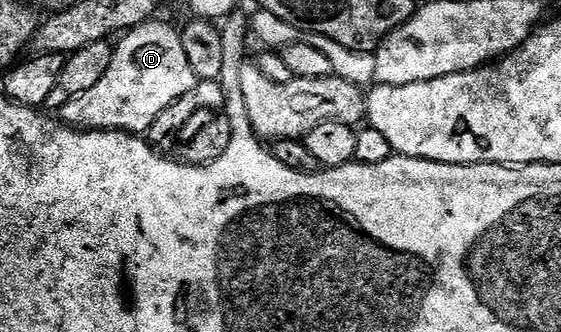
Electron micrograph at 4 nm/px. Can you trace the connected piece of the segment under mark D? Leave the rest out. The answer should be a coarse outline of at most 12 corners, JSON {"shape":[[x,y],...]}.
{"shape":[[146,22],[106,77],[60,108],[67,126],[148,133],[196,87],[180,31]]}

